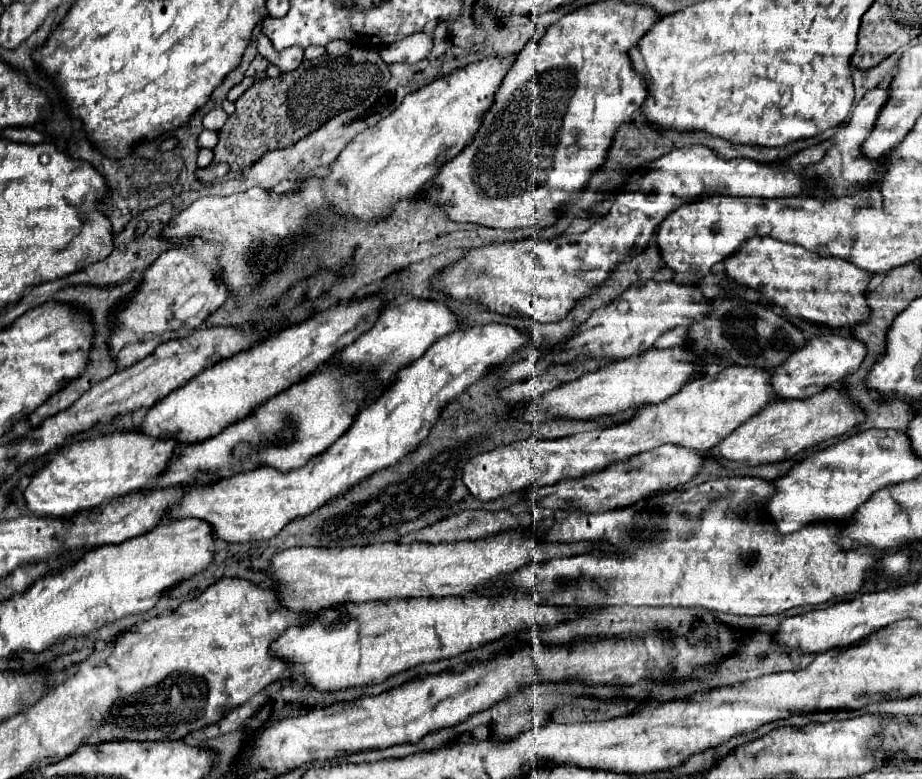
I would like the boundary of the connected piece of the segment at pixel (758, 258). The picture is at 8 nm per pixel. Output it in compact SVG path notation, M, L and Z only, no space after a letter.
M751 238L747 240L735 254L723 260L725 274L729 280L747 286L751 290L757 290L761 294L761 300L773 306L785 308L791 316L805 318L813 324L827 326L827 328L843 328L843 326L855 326L861 322L869 320L869 304L867 304L867 294L869 294L869 278L873 274L867 274L865 270L859 268L849 268L851 264L843 264L845 260L841 258L821 258L809 250L803 250L801 246L791 246L783 244L773 238Z

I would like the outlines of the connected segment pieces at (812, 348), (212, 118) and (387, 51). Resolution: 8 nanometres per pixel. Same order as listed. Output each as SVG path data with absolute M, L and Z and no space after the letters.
M839 334L815 336L803 348L795 350L795 354L791 354L791 358L787 358L787 362L783 362L783 366L775 366L775 370L771 372L771 382L775 382L775 396L783 398L783 400L811 398L813 394L821 392L823 388L837 384L847 374L855 372L861 366L865 354L867 354L865 346L851 336L847 336L847 338L839 336Z
M217 108L217 110L211 110L211 112L203 118L203 126L205 126L207 130L219 132L219 130L223 128L225 120L227 120L227 114L225 114L221 108Z
M417 32L399 42L393 42L391 46L383 46L379 54L387 64L395 64L395 62L415 64L423 60L431 52L431 48L433 48L431 36L425 32Z

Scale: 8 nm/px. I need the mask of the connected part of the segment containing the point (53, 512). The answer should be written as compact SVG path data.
M113 432L113 434L101 434L97 438L73 442L71 446L59 450L57 456L31 478L31 484L23 492L27 500L27 508L37 516L73 516L81 510L99 508L107 500L137 492L143 486L153 484L155 478L161 476L169 458L173 456L175 446L177 446L175 440L155 440L139 432Z

